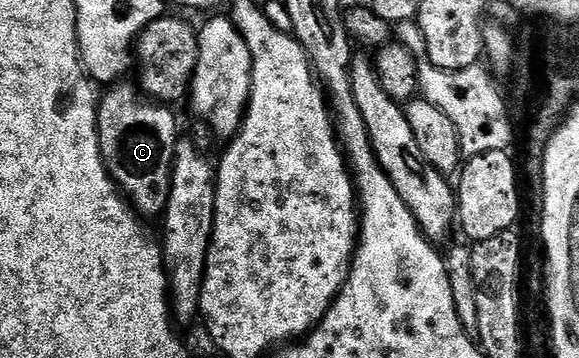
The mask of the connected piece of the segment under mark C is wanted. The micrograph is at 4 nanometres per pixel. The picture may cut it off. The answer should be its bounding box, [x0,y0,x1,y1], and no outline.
[98,82,180,216]

